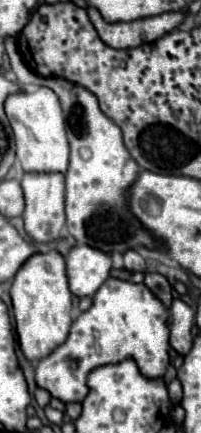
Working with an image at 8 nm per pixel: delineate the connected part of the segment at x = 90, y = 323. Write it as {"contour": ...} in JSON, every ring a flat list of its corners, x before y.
{"contour":[[109,277,101,289,95,293,93,297,93,307,85,313,81,313,75,323,71,325,69,337,67,341,57,347,51,355,47,355,45,359,39,361,37,369,35,369,35,383,37,387,45,389,51,393,51,397,61,399,63,403,71,403,71,401,83,401,87,395,87,387,85,387,85,379,89,375,91,369,99,367,99,365,107,365,107,363,119,363,127,357,135,359,141,373,145,377,161,377,169,365,169,311,163,307,163,303,141,283,135,285,131,281,121,281,115,277]]}

